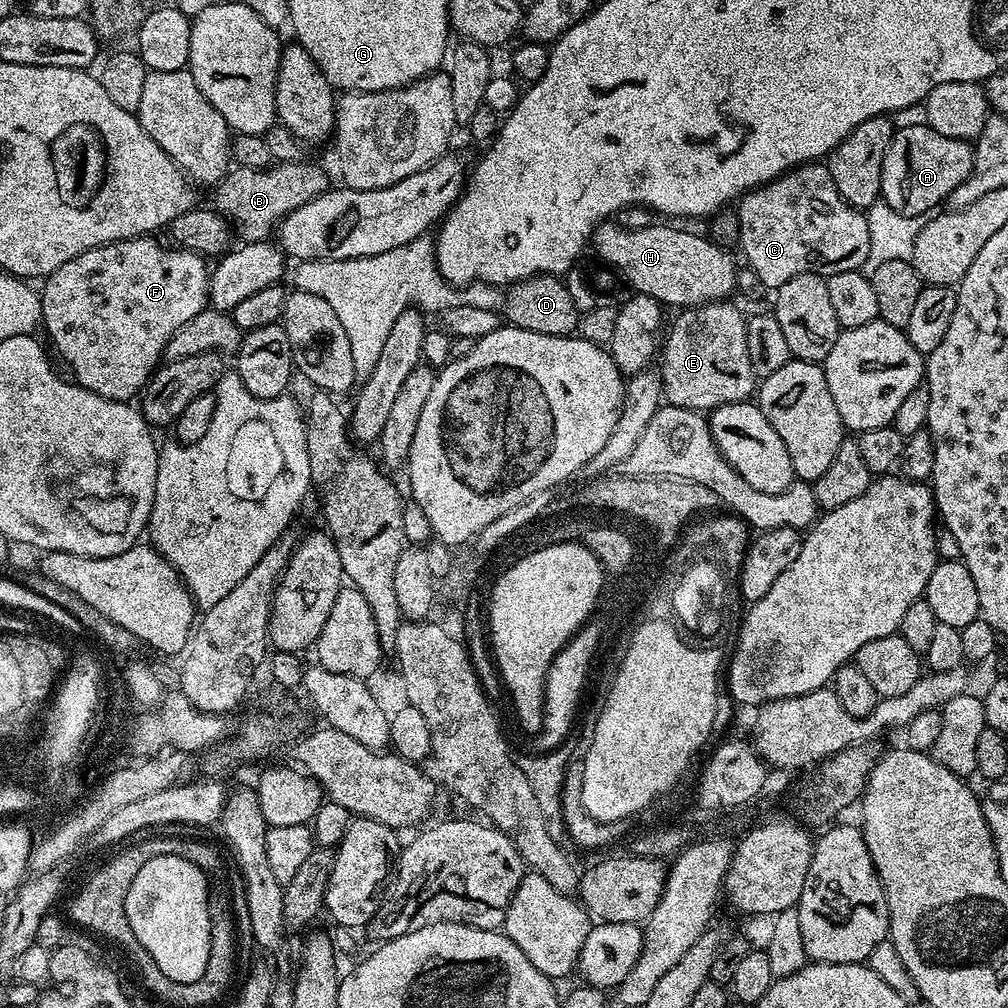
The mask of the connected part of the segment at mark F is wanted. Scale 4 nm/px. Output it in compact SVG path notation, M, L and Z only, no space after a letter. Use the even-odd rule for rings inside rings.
M136 236L132 240L119 240L113 244L103 244L94 250L86 250L86 254L78 254L78 258L70 258L70 262L58 266L43 281L44 288L39 289L40 294L40 318L43 331L48 331L48 336L52 339L52 344L56 347L56 352L68 363L71 379L75 383L81 384L86 390L98 394L102 398L111 400L131 401L131 396L139 397L144 391L144 385L152 379L152 373L156 371L158 365L164 360L164 351L182 326L190 322L198 313L209 307L208 302L208 277L210 275L210 264L205 257L198 255L197 252L181 250L167 243L159 244L152 236Z

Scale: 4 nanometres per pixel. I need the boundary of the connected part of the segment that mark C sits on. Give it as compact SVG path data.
M827 163L801 164L777 180L745 192L738 201L738 207L738 241L744 251L743 263L752 269L765 289L781 288L798 274L817 272L827 278L839 272L855 272L866 262L870 251L867 218L861 209L851 208L842 194L838 194L838 186L834 186L834 178L830 178Z

